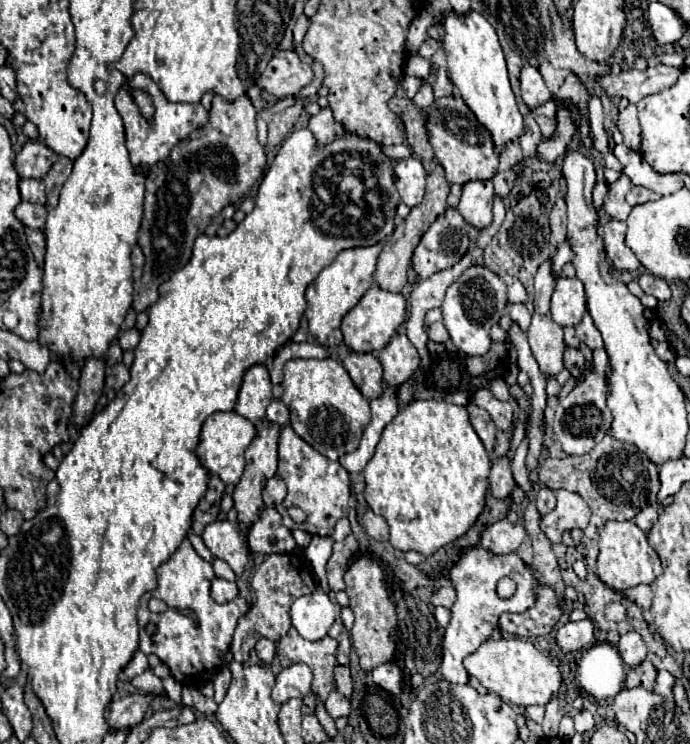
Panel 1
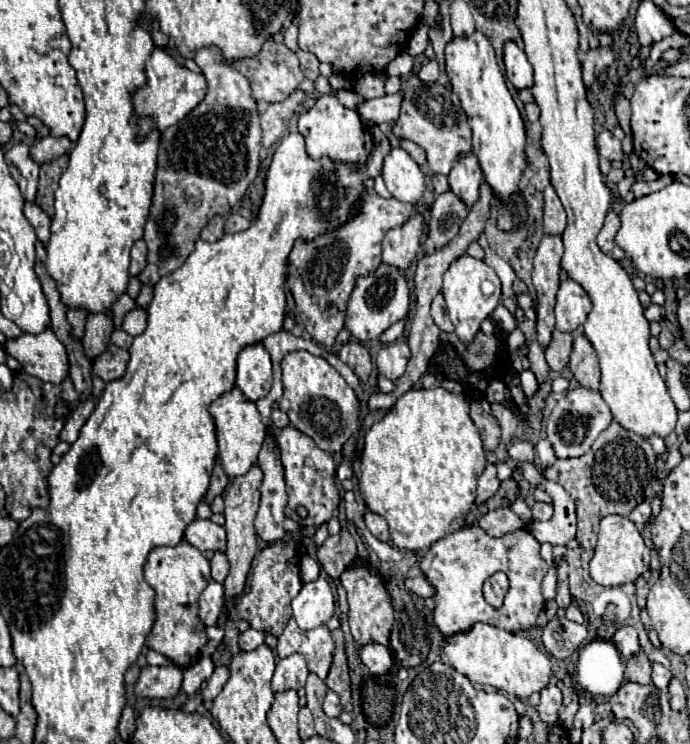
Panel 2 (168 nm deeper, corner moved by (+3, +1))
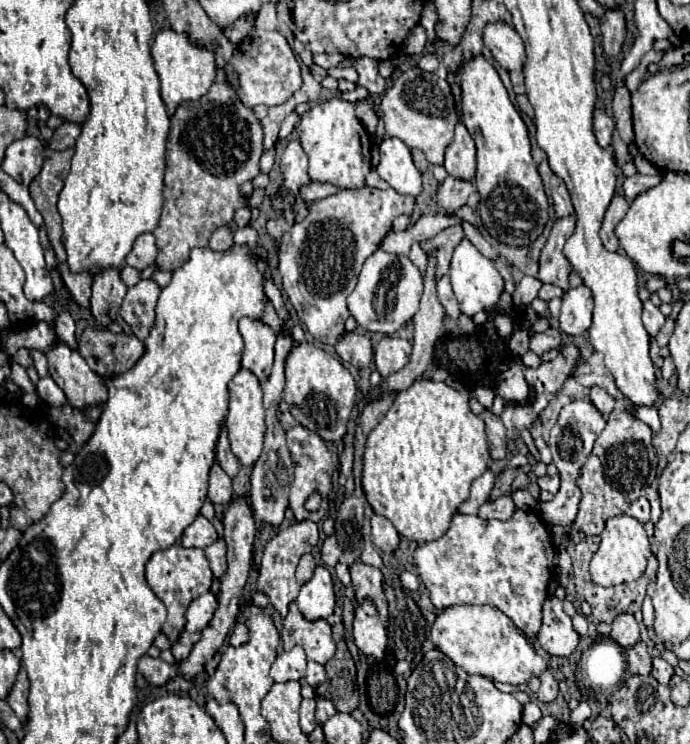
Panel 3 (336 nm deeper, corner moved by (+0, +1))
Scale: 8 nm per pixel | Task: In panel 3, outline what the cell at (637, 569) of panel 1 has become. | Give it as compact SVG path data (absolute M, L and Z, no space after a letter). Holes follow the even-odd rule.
M626 514L608 518L604 532L600 534L600 546L598 552L594 554L592 562L590 562L590 574L594 584L598 586L616 586L616 584L624 584L624 582L632 582L638 580L648 564L648 558L652 556L650 550L650 540L648 534L644 530L644 526Z

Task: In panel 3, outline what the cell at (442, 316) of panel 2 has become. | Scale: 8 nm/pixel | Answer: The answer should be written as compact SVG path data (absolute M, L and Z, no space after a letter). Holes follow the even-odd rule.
M442 276L438 280L438 298L440 298L440 302L442 302L442 306L444 306L444 310L446 310L448 316L452 316L452 318L460 316L460 306L456 302L456 296L452 292L448 276Z

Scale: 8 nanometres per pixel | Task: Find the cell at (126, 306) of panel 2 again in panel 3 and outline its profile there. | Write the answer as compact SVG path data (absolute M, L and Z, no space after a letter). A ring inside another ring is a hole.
M124 266L124 268L120 270L120 274L122 274L122 280L124 280L126 286L134 286L134 284L140 280L140 270L136 270L136 268L132 268L132 266Z

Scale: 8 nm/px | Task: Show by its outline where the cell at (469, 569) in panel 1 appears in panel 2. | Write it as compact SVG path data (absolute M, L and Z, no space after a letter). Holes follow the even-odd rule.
M479 526L461 528L441 540L437 540L423 556L421 570L427 580L435 586L435 610L433 620L443 638L469 632L477 622L495 624L503 630L517 632L527 630L535 624L545 598L541 592L541 582L549 566L539 556L539 542L527 532L509 532L503 538L487 536ZM495 572L505 572L509 576L509 592L501 610L495 610L483 598L483 582Z

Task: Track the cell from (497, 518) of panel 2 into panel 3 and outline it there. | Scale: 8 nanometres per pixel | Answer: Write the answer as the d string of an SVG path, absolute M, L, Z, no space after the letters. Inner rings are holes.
M500 496L496 500L488 500L480 506L478 516L480 518L500 518L500 520L508 520L514 514L516 506L512 502L512 496Z

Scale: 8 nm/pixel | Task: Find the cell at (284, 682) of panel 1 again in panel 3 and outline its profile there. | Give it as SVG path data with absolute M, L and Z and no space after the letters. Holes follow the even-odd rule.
M294 646L288 652L280 652L270 668L270 678L274 682L300 680L306 670L306 654L302 646Z

